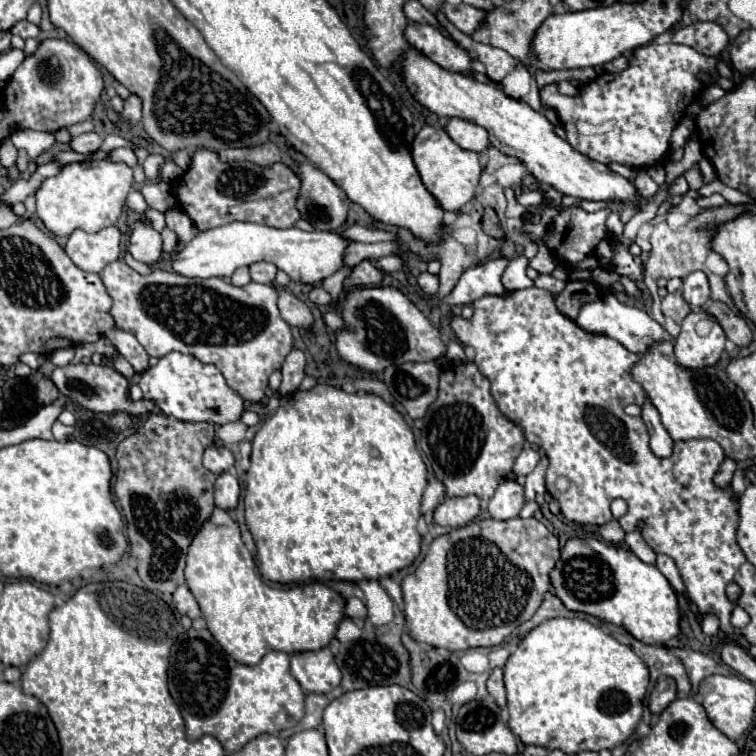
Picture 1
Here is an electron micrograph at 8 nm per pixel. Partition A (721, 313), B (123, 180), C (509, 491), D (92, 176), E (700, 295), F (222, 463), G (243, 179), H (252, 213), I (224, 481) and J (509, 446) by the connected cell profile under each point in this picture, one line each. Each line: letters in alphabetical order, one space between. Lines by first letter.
A
B D
C
E
F
G H
I
J

